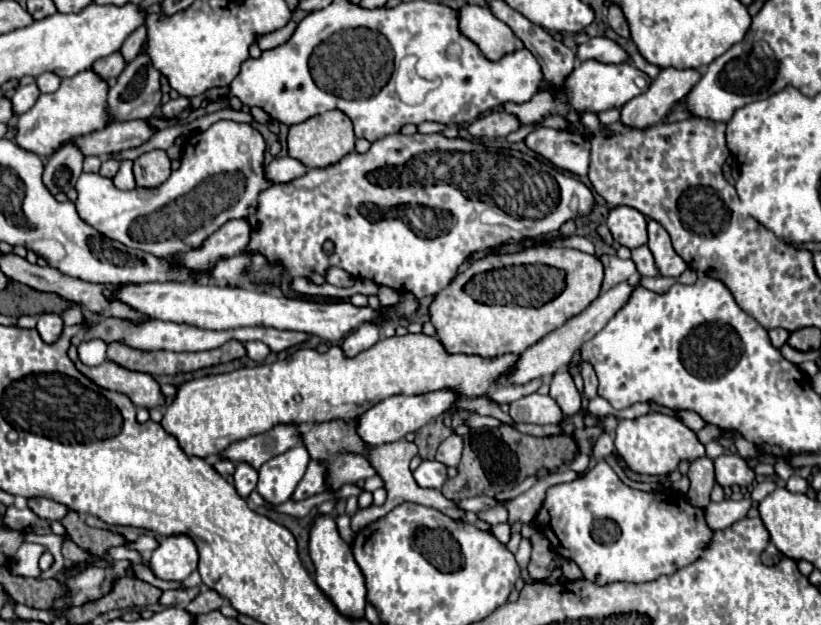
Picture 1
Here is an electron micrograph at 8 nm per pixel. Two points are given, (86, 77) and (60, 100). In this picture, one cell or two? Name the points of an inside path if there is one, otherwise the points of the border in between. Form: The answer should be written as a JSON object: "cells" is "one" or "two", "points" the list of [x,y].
{"cells":"one","points":[[82,99]]}

